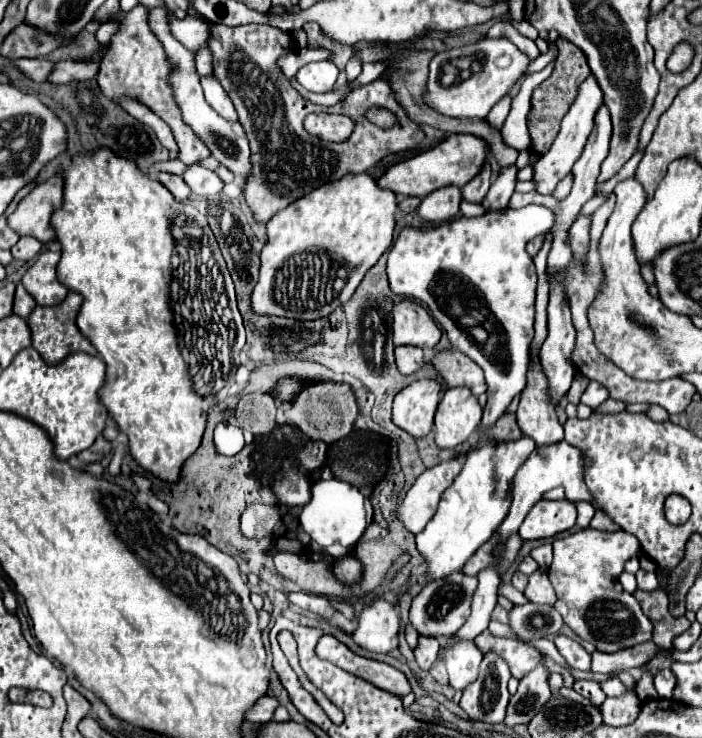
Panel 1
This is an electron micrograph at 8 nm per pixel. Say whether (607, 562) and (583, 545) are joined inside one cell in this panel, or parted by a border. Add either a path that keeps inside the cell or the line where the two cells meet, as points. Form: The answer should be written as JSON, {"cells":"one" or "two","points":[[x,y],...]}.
{"cells":"one","points":[[598,547]]}

